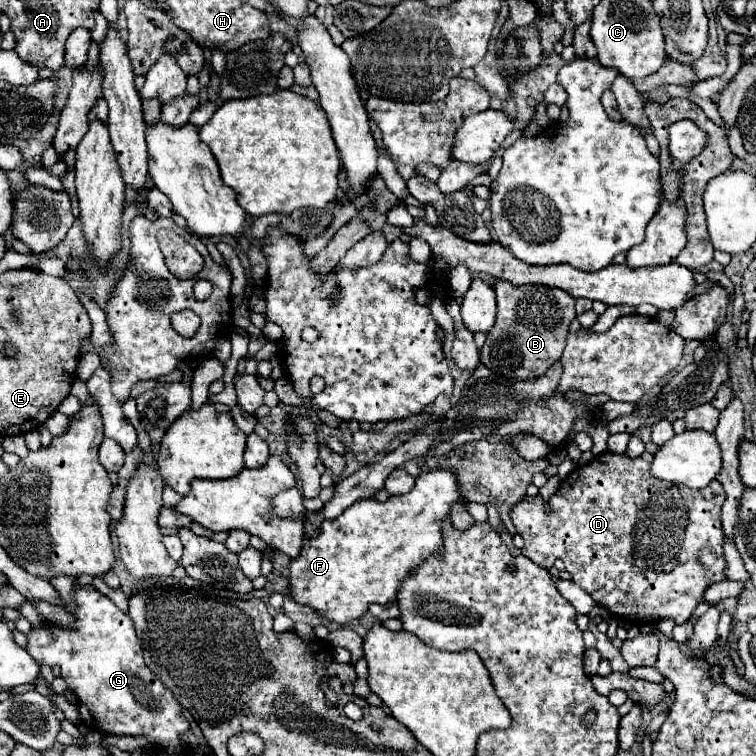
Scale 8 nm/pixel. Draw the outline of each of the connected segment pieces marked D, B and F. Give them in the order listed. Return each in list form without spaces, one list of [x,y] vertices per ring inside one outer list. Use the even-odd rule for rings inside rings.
[[[613,452],[599,454],[589,464],[575,468],[561,482],[561,488],[547,502],[549,510],[541,496],[527,496],[511,508],[511,520],[525,540],[521,550],[523,556],[541,568],[549,568],[555,558],[561,558],[571,580],[591,594],[597,606],[607,608],[615,618],[631,622],[633,626],[653,624],[661,618],[673,618],[677,624],[683,624],[705,600],[705,590],[711,584],[725,580],[725,534],[721,530],[725,494],[717,480],[703,490],[659,480],[651,474],[651,462],[653,456],[647,452],[637,458]]]
[[[495,280],[493,288],[497,294],[497,320],[487,332],[487,340],[481,348],[481,362],[507,378],[539,378],[563,354],[569,324],[577,316],[575,298],[565,290],[539,284],[515,286]]]
[[[433,470],[433,472],[427,472],[427,474],[421,474],[417,476],[417,482],[413,486],[411,492],[403,494],[403,496],[391,496],[387,502],[377,502],[377,500],[361,500],[361,502],[355,502],[355,506],[347,508],[339,518],[333,518],[333,520],[327,520],[323,522],[323,526],[319,526],[319,534],[315,538],[307,538],[303,540],[303,546],[301,546],[301,552],[297,558],[291,560],[289,564],[289,590],[291,590],[291,596],[297,604],[301,606],[309,606],[313,608],[317,614],[321,614],[323,618],[331,620],[331,622],[337,622],[337,624],[349,624],[351,620],[357,620],[361,618],[365,612],[367,612],[367,606],[377,602],[377,604],[389,604],[389,602],[395,602],[395,596],[397,596],[397,588],[401,584],[401,580],[411,574],[419,564],[423,564],[435,550],[441,550],[441,544],[443,544],[443,536],[441,536],[441,520],[445,516],[451,514],[451,506],[463,498],[459,496],[459,488],[457,488],[457,480],[455,480],[455,474],[449,472],[449,470]]]

